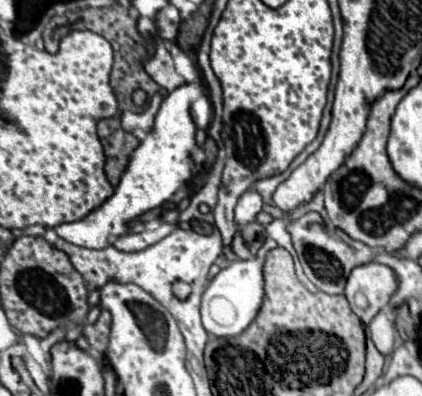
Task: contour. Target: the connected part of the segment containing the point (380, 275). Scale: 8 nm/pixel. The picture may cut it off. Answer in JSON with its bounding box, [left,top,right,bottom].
[347,261,399,325]

